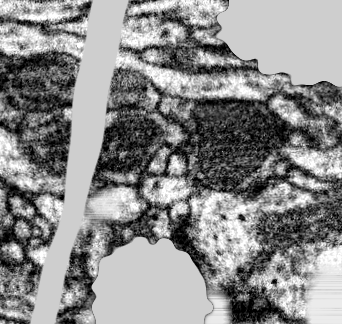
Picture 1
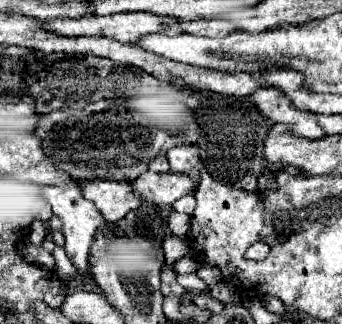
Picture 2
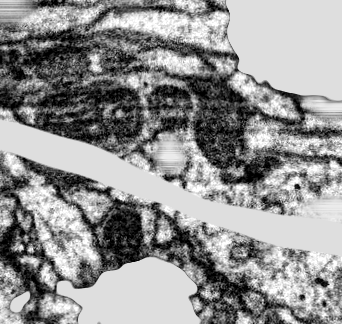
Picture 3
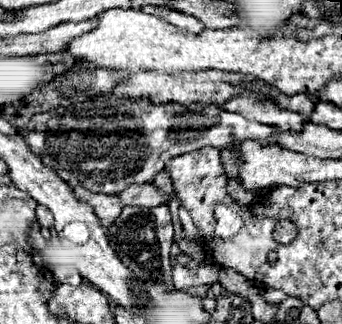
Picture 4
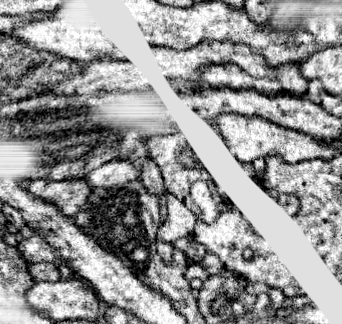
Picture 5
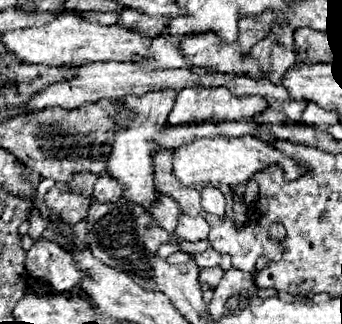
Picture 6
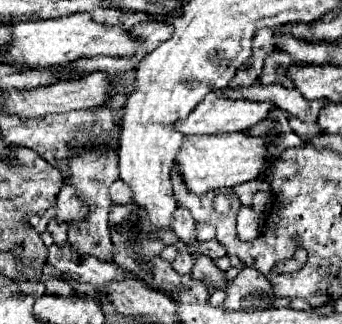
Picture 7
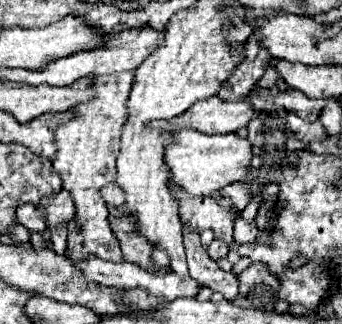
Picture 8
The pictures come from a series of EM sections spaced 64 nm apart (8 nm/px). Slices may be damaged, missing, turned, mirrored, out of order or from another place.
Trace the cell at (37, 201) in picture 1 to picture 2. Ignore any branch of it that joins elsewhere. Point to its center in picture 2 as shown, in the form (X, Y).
(80, 221)

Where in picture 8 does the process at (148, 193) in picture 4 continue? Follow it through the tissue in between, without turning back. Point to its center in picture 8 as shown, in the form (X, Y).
(111, 194)

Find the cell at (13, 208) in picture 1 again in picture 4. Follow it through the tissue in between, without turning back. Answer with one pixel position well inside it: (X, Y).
(44, 214)

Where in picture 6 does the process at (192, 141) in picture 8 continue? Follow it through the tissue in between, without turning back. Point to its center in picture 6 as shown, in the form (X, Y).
(225, 160)

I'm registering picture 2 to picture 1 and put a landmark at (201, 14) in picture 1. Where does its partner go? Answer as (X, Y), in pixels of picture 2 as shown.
(207, 8)

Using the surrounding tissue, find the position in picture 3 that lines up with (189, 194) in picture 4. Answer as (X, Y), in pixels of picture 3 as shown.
(180, 172)

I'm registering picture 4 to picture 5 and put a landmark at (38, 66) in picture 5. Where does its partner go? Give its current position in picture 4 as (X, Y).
(67, 77)

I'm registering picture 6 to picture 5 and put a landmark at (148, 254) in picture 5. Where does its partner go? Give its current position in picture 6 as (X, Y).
(155, 266)

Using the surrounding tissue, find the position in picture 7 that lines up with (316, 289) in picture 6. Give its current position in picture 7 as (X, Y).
(334, 296)

